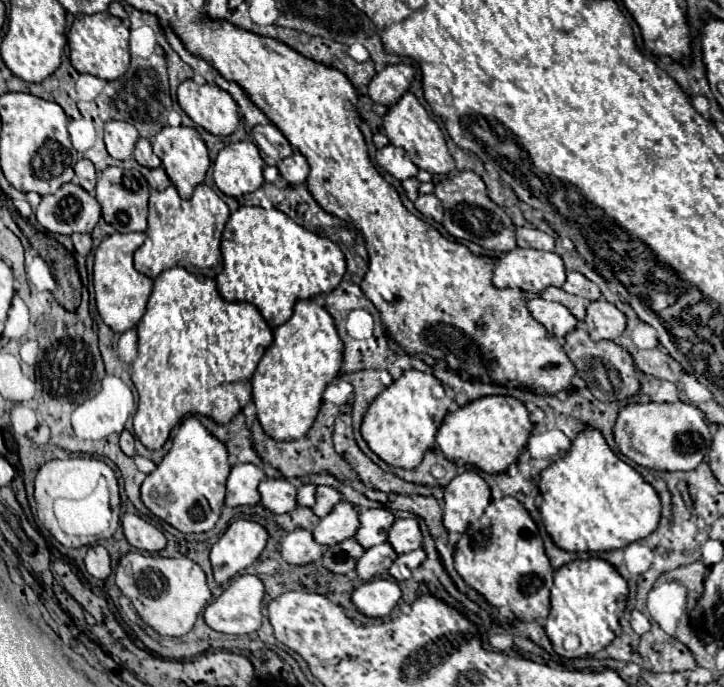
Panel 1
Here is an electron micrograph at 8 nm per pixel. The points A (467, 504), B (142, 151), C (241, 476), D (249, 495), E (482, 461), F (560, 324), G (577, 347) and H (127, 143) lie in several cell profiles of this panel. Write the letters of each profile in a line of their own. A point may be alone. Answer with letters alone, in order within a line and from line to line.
A
B
C D
E
F
G
H

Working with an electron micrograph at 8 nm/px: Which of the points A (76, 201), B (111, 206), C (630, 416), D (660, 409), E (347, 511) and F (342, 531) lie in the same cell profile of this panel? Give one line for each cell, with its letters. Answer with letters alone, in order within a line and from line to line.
A
B
C D
E F

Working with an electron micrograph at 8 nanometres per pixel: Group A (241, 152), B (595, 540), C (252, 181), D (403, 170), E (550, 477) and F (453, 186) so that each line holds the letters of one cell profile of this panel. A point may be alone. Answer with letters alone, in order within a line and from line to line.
A C
B E
D
F

